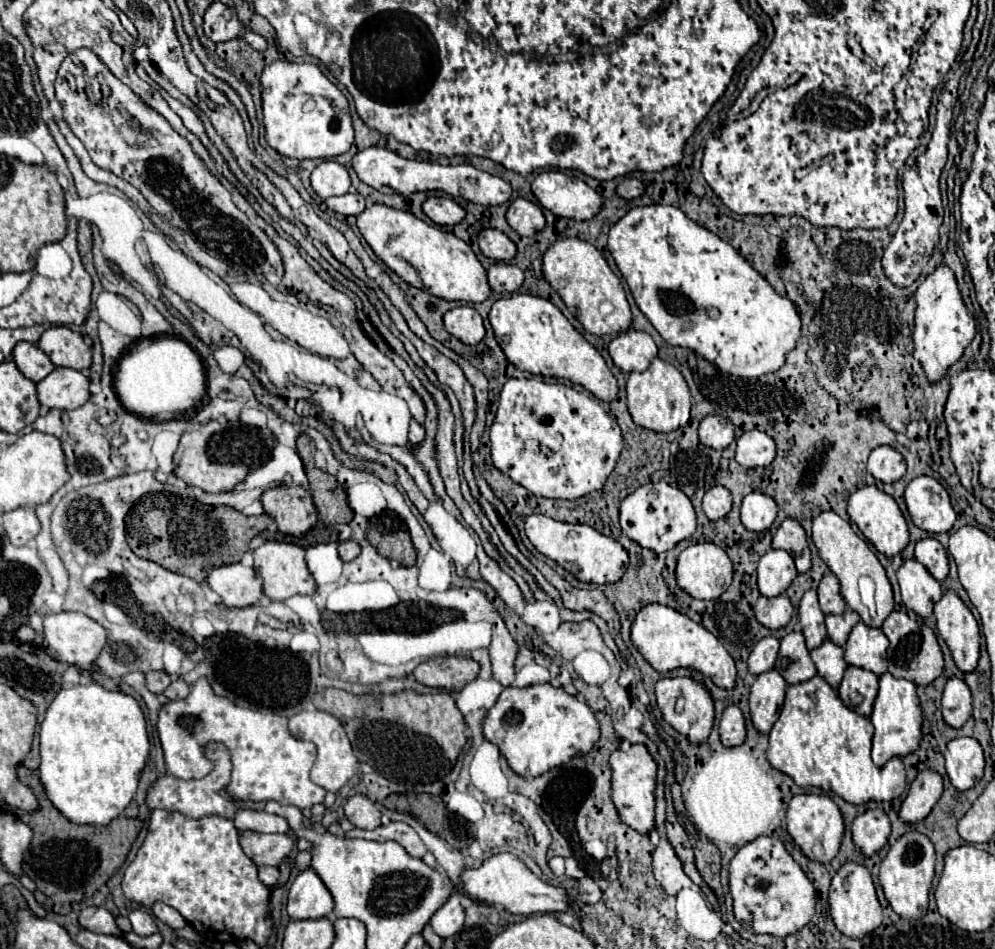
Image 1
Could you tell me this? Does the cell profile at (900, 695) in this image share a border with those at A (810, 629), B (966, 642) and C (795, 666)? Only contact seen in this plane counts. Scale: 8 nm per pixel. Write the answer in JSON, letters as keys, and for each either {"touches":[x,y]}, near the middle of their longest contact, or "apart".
{"A":"apart","B":"apart","C":"apart"}

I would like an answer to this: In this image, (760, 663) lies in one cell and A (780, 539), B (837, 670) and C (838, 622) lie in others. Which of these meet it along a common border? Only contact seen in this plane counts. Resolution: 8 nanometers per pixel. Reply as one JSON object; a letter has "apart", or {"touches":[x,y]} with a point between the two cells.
{"A":"apart","B":"apart","C":"apart"}

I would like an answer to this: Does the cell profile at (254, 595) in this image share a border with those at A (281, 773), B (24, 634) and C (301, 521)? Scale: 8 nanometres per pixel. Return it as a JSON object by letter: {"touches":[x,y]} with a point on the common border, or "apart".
{"A":"apart","B":"apart","C":"apart"}

